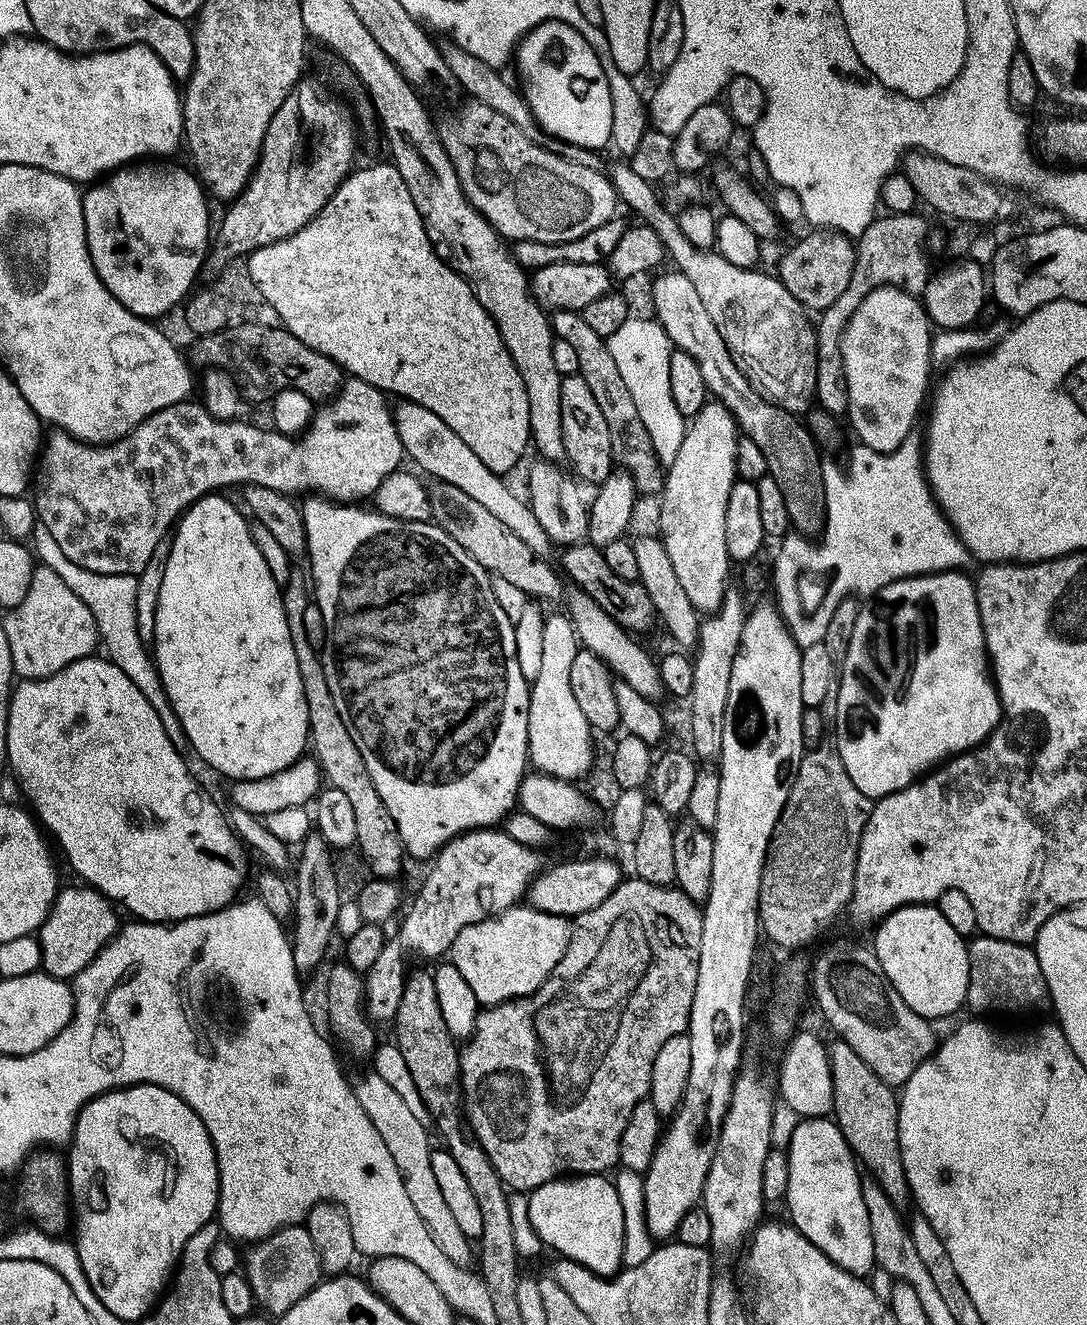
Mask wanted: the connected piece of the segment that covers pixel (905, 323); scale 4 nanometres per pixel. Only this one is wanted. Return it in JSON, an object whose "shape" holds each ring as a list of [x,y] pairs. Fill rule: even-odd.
{"shape":[[[876,288],[867,298],[861,302],[858,310],[854,312],[850,318],[850,322],[844,331],[842,344],[842,362],[846,370],[846,390],[848,391],[848,411],[846,420],[852,423],[852,428],[856,431],[856,436],[863,447],[870,450],[878,450],[879,452],[893,452],[898,450],[898,446],[902,446],[902,442],[906,442],[908,436],[913,435],[916,419],[920,416],[920,407],[924,404],[924,395],[928,392],[928,379],[932,376],[932,368],[934,361],[932,359],[932,340],[934,335],[934,325],[929,320],[927,310],[924,308],[921,297],[919,295],[907,292],[905,288]]]}

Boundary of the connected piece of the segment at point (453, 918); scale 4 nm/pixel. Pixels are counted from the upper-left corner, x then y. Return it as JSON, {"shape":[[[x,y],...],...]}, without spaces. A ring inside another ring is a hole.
{"shape":[[[477,828],[470,832],[462,832],[459,836],[455,836],[454,839],[451,840],[450,843],[444,845],[443,848],[440,849],[439,852],[436,853],[434,859],[431,861],[432,869],[428,872],[428,877],[425,878],[424,881],[420,884],[420,889],[416,892],[416,897],[412,900],[412,905],[407,908],[403,913],[404,921],[400,924],[400,933],[397,934],[396,937],[389,939],[387,943],[385,943],[384,949],[382,950],[382,954],[378,954],[378,958],[374,958],[374,966],[370,966],[370,970],[366,973],[363,973],[363,981],[364,981],[364,1001],[363,1008],[364,1013],[371,1021],[373,1025],[380,1026],[380,1024],[384,1024],[387,1022],[395,1021],[396,1015],[398,1014],[398,1006],[402,1002],[402,990],[404,989],[404,982],[408,979],[408,974],[410,971],[410,965],[408,965],[408,955],[413,952],[416,956],[425,956],[426,959],[435,961],[437,958],[435,956],[440,956],[443,954],[451,953],[452,951],[452,943],[454,942],[454,938],[458,938],[458,934],[462,934],[462,930],[466,930],[466,926],[470,926],[471,924],[477,924],[478,922],[482,922],[483,920],[489,920],[491,916],[499,916],[501,912],[505,912],[507,908],[517,907],[527,897],[528,889],[531,888],[533,880],[536,879],[537,876],[540,875],[542,871],[542,863],[540,864],[540,856],[541,853],[534,848],[528,848],[525,845],[521,844],[521,842],[516,842],[514,838],[510,838],[507,836],[506,832],[503,830],[493,830],[492,828]]]}

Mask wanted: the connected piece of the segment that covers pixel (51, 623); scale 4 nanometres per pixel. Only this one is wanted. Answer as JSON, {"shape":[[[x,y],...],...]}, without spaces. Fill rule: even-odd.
{"shape":[[[40,564],[33,567],[30,578],[30,590],[26,590],[26,598],[18,602],[18,606],[7,609],[2,626],[6,630],[6,642],[10,646],[12,671],[20,680],[41,680],[50,674],[58,674],[70,662],[93,655],[98,648],[96,623],[94,614],[50,570],[50,566]]]}

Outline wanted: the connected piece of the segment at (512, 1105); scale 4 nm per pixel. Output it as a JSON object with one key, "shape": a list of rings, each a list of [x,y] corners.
{"shape":[[[635,878],[621,879],[614,894],[610,894],[606,902],[594,906],[594,910],[586,910],[586,914],[571,921],[572,933],[566,954],[560,959],[558,966],[554,966],[554,970],[546,978],[546,982],[542,982],[537,992],[519,996],[517,1000],[507,1000],[504,1004],[494,1004],[477,1012],[472,1035],[463,1041],[458,1052],[460,1082],[465,1089],[476,1088],[472,1092],[474,1099],[480,1100],[484,1096],[484,1112],[472,1112],[469,1116],[467,1114],[466,1124],[471,1135],[487,1154],[501,1182],[509,1189],[527,1194],[533,1188],[569,1174],[604,1174],[609,1171],[607,1168],[615,1169],[619,1165],[618,1146],[622,1142],[622,1130],[626,1130],[626,1122],[630,1122],[634,1106],[649,1099],[654,1058],[658,1058],[658,1050],[662,1050],[662,1045],[669,1038],[683,1036],[688,1031],[694,986],[698,982],[698,950],[702,946],[703,917],[701,905],[675,886],[651,884]]]}

